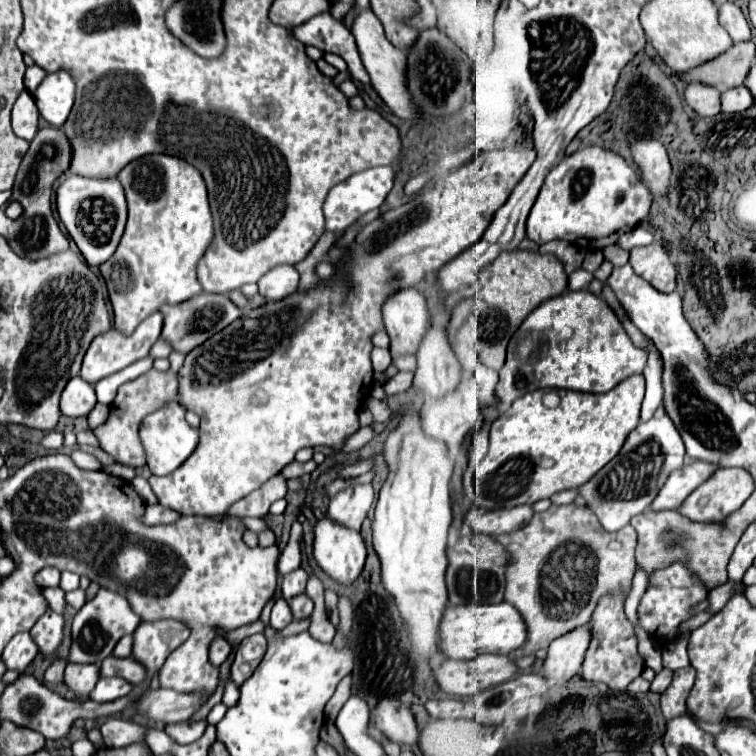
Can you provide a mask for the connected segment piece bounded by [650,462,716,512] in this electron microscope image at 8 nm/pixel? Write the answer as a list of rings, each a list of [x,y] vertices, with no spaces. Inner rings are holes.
[[[692,462],[688,466],[682,466],[682,470],[674,470],[674,474],[670,474],[670,478],[666,480],[666,486],[662,486],[658,496],[654,498],[650,510],[678,510],[688,494],[702,482],[706,482],[714,474],[714,470],[716,466],[710,466],[708,462]]]

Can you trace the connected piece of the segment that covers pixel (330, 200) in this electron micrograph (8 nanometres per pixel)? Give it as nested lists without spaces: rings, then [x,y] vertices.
[[[378,166],[378,168],[358,172],[358,174],[350,176],[348,180],[336,184],[324,202],[326,228],[334,230],[334,232],[344,232],[348,226],[352,226],[366,212],[380,208],[394,186],[394,180],[396,180],[396,174],[394,174],[392,166]]]

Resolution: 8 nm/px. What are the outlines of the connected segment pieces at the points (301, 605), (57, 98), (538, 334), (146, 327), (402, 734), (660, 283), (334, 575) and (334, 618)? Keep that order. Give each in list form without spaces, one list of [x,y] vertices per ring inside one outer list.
[[[300,594],[298,598],[292,598],[288,604],[290,604],[290,608],[292,608],[294,620],[310,618],[310,614],[312,614],[312,600],[310,600],[306,594]]]
[[[60,70],[48,74],[38,90],[34,92],[34,102],[40,110],[40,116],[52,126],[62,128],[76,98],[76,82],[70,72]]]
[[[566,290],[534,308],[512,336],[496,396],[506,408],[536,388],[608,392],[620,380],[642,374],[644,366],[646,352],[632,344],[616,312],[600,296],[588,290]]]
[[[154,312],[154,314],[150,314],[132,334],[122,334],[122,332],[116,330],[114,326],[112,326],[108,332],[98,334],[98,336],[92,340],[92,344],[90,344],[90,348],[88,348],[86,356],[84,356],[80,376],[86,378],[86,382],[96,384],[100,378],[110,376],[110,374],[114,374],[114,372],[120,372],[120,370],[124,370],[126,366],[134,364],[136,360],[146,358],[148,352],[150,352],[150,348],[152,348],[152,344],[154,344],[154,342],[158,340],[158,336],[160,336],[160,330],[162,330],[162,314],[160,314],[160,312]]]
[[[382,700],[372,710],[372,720],[376,726],[386,732],[390,740],[400,744],[402,748],[416,748],[418,746],[418,724],[414,714],[408,706],[400,704],[398,700]]]
[[[652,242],[650,246],[632,248],[630,266],[656,290],[672,292],[676,288],[676,266],[670,262],[668,252],[658,242]]]
[[[324,518],[314,528],[314,560],[336,584],[350,586],[362,572],[366,546],[358,532],[334,526]]]
[[[326,590],[326,612],[330,622],[338,628],[340,624],[340,616],[338,616],[338,596],[332,590]]]

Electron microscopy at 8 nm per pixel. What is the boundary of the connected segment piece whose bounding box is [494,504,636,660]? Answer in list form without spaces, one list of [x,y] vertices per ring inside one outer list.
[[[576,504],[550,506],[546,512],[534,514],[532,528],[522,528],[510,534],[498,534],[494,536],[494,540],[502,544],[504,550],[508,552],[504,600],[510,602],[522,614],[528,626],[528,640],[518,652],[510,654],[512,660],[520,654],[530,654],[536,652],[538,648],[548,648],[548,644],[558,636],[564,636],[570,630],[586,626],[602,596],[606,594],[626,596],[632,588],[632,578],[636,572],[636,560],[634,560],[636,530],[628,524],[618,532],[606,532],[602,530],[598,518],[588,506],[576,506]]]

